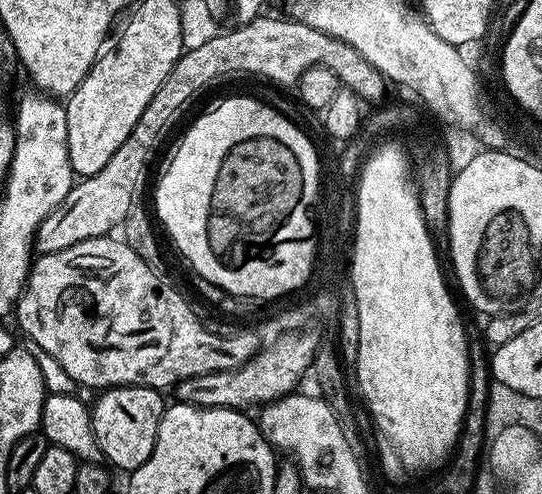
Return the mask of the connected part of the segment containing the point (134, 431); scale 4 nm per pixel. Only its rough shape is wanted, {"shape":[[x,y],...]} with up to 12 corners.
{"shape":[[110,387],[90,410],[100,454],[125,473],[150,457],[166,400]]}

